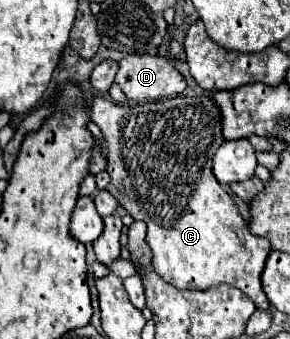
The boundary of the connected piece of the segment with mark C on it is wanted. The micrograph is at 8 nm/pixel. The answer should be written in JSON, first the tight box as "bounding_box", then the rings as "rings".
{"bounding_box":[91,96,271,308],"rings":[[[177,96],[177,98],[171,98],[171,100],[159,100],[159,102],[149,102],[149,104],[113,104],[111,100],[105,100],[105,98],[95,98],[93,100],[93,106],[91,106],[91,120],[101,128],[103,136],[107,138],[109,142],[109,158],[107,158],[107,172],[111,174],[111,182],[107,186],[107,190],[115,192],[115,196],[119,198],[119,204],[135,218],[135,220],[143,220],[147,224],[147,242],[153,250],[153,266],[157,270],[159,276],[163,276],[167,282],[171,282],[173,286],[177,288],[209,288],[209,286],[215,286],[215,284],[231,284],[235,288],[239,288],[241,292],[245,292],[255,304],[257,308],[269,308],[269,300],[265,296],[265,292],[261,290],[261,272],[263,272],[263,266],[265,266],[265,260],[271,252],[271,244],[269,240],[265,238],[257,238],[249,232],[249,226],[245,224],[243,216],[239,214],[239,208],[237,204],[233,202],[233,198],[221,188],[221,184],[217,182],[217,178],[213,176],[213,152],[217,152],[217,148],[225,142],[223,138],[223,132],[221,132],[221,112],[215,104],[215,100],[211,96]]]}

